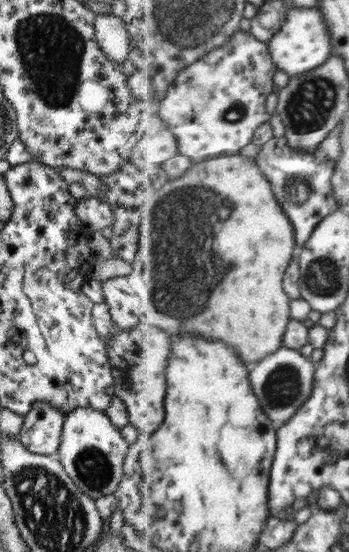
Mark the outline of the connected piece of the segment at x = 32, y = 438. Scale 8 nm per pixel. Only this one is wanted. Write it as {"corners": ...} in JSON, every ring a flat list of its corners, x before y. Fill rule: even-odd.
{"corners":[[37,402,24,415,19,435,23,447,31,453,56,457,65,416,60,408]]}

